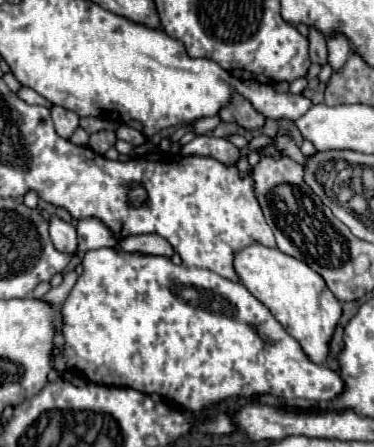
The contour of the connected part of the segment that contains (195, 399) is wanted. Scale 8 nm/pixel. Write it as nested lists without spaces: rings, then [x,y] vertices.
[[[101,247],[87,251],[83,261],[83,273],[79,275],[75,287],[69,291],[67,299],[61,303],[61,319],[63,319],[63,337],[65,337],[65,349],[53,347],[53,369],[57,375],[63,375],[67,371],[81,373],[83,379],[99,385],[115,385],[115,387],[131,387],[141,393],[159,393],[171,403],[177,403],[179,407],[185,407],[193,413],[201,411],[203,407],[213,407],[231,399],[251,399],[255,395],[273,395],[277,399],[285,399],[289,403],[319,403],[319,401],[331,401],[343,391],[341,377],[321,365],[315,365],[299,347],[299,343],[281,327],[281,323],[271,315],[271,311],[259,303],[241,283],[229,281],[209,269],[189,269],[185,265],[175,265],[169,257],[161,255],[143,255],[143,253],[127,253],[119,251],[115,247]]]

